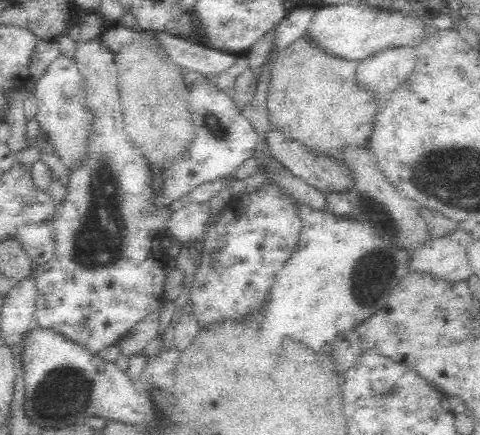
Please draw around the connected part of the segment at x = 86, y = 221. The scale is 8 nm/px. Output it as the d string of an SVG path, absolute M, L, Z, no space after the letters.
M97 37L77 46L74 60L82 77L83 102L88 113L86 136L78 162L72 167L67 193L62 201L57 201L53 218L54 258L45 265L36 266L33 272L35 312L32 320L35 325L56 330L88 352L97 354L102 348L114 346L138 321L161 309L165 279L162 264L166 258L160 251L160 240L166 232L171 210L143 212L155 190L150 187L148 160L136 154L124 132L113 54L102 47Z

